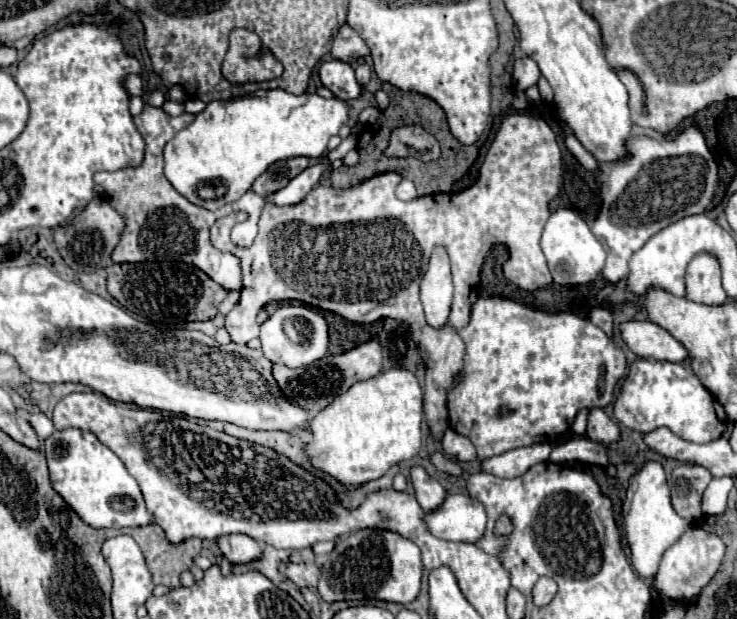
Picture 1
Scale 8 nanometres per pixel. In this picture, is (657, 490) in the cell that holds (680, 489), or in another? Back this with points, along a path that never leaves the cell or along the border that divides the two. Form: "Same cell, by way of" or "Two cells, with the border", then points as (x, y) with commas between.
Two cells, with the border (668, 474), (673, 508), (675, 508), (679, 516), (682, 516), (683, 518), (685, 518), (685, 520), (688, 520), (692, 525)

